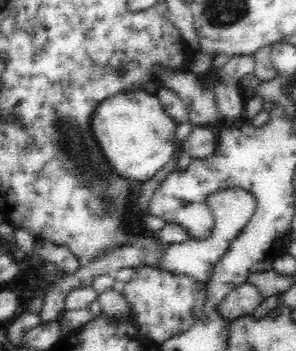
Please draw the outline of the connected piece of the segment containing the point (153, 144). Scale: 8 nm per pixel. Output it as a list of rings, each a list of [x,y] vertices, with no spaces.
[[[129,90],[101,101],[91,117],[92,135],[101,146],[107,165],[127,179],[147,181],[163,169],[176,149],[178,123],[165,111],[156,94]]]

